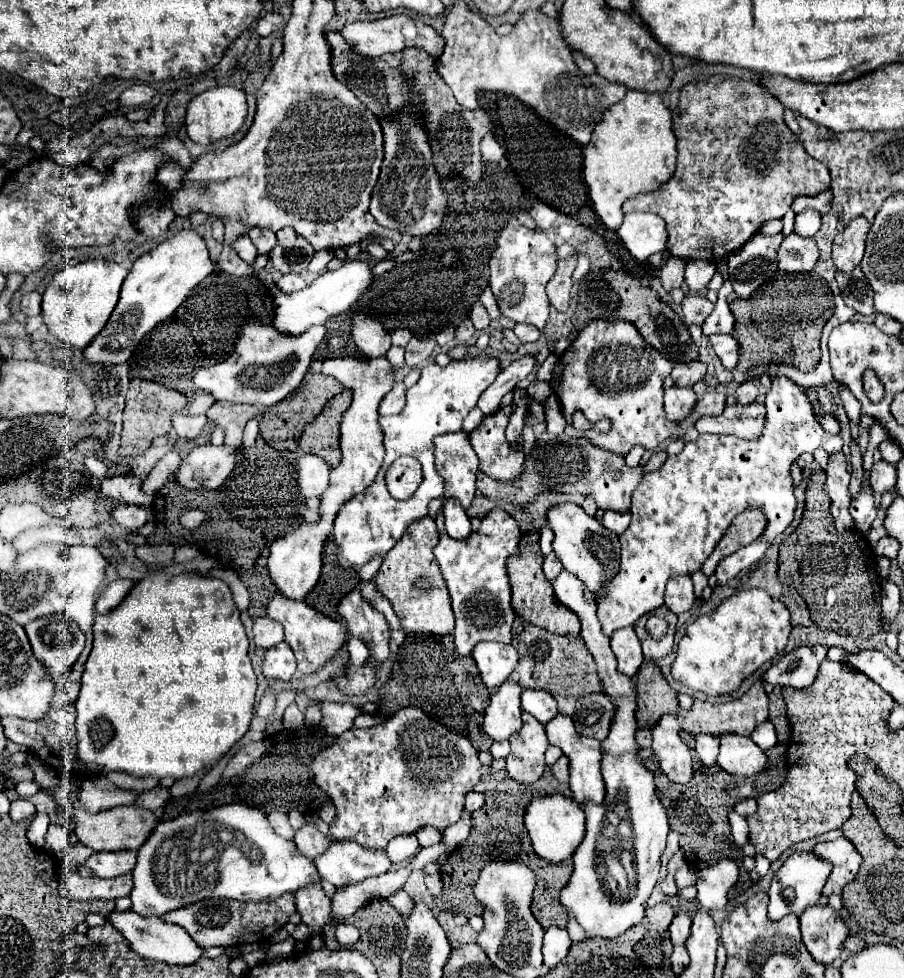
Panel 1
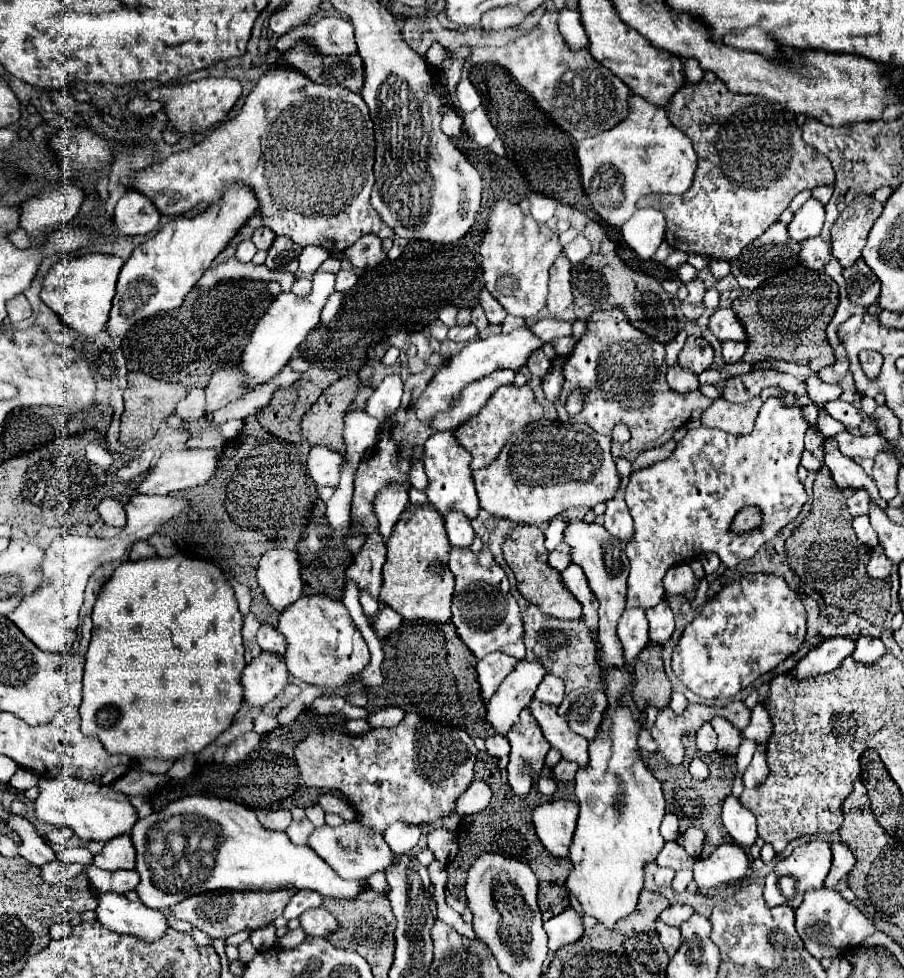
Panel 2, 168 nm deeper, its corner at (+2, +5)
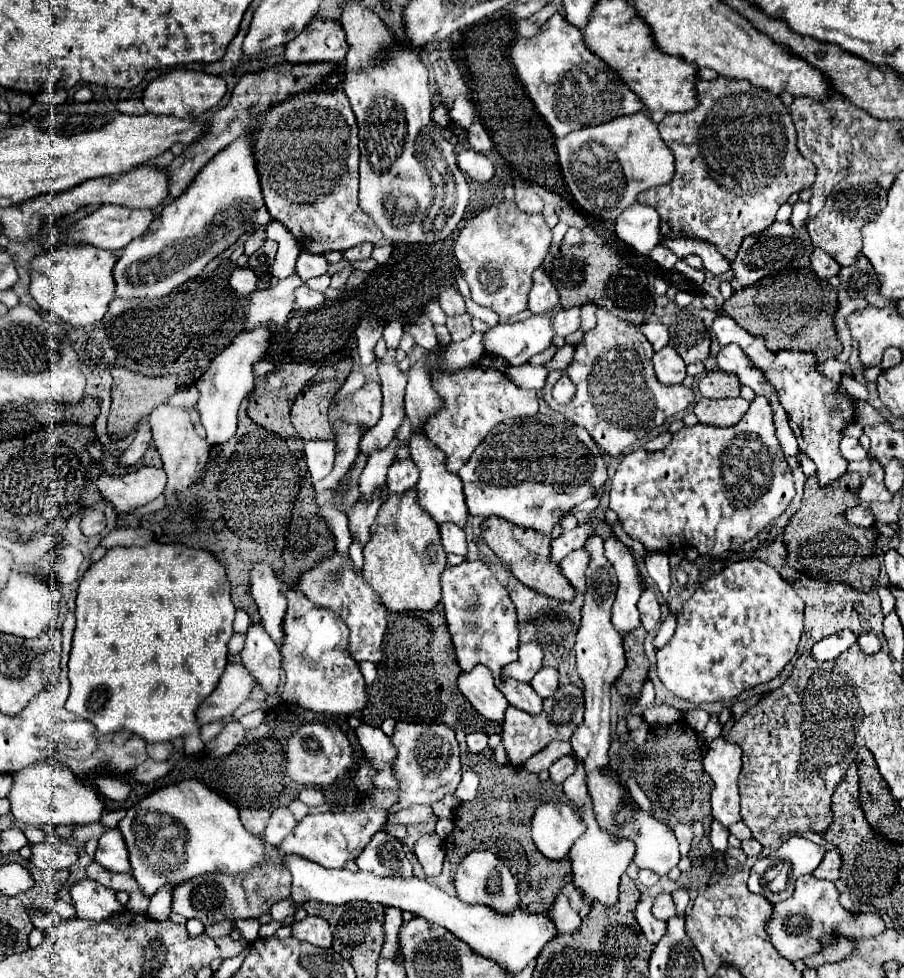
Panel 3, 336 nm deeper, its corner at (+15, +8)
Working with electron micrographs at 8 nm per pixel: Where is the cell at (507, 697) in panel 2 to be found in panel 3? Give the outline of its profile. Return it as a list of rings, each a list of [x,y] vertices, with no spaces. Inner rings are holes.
[[[521,644],[519,646],[519,658],[507,666],[503,666],[501,676],[519,680],[519,682],[531,682],[531,678],[541,670],[543,652],[539,644]]]

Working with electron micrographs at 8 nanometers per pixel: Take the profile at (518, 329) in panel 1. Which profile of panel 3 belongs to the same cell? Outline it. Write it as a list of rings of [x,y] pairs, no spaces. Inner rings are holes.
[[[579,308],[555,310],[553,318],[551,318],[551,326],[553,326],[555,336],[561,336],[561,338],[575,332],[579,328]]]

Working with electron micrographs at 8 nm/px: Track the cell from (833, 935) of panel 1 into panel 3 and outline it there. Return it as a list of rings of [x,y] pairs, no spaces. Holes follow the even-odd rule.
[[[801,876],[801,880],[797,880],[793,896],[773,906],[773,918],[769,922],[769,936],[775,948],[779,948],[779,952],[791,962],[819,952],[835,938],[859,942],[871,936],[879,936],[883,930],[885,922],[879,914],[853,914],[845,910],[839,904],[839,892],[835,884],[829,880],[817,880],[813,876]]]

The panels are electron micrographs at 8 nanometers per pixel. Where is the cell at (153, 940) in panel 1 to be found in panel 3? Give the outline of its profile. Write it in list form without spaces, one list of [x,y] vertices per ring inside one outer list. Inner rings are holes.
[[[81,880],[71,888],[73,906],[77,910],[79,918],[103,922],[117,912],[123,912],[125,906],[115,898],[115,892],[93,882],[93,880]]]

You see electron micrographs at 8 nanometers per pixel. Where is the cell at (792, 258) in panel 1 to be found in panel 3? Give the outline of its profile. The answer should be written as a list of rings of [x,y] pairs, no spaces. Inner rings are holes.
[[[813,248],[813,252],[811,252],[811,268],[815,270],[815,274],[819,278],[831,278],[831,276],[835,276],[839,272],[841,266],[827,252],[823,252],[821,248]]]

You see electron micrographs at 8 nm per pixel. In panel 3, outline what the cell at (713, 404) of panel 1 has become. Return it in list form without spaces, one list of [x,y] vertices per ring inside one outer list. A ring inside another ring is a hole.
[[[597,306],[595,316],[597,324],[593,330],[585,332],[583,340],[575,346],[575,356],[571,364],[565,370],[549,372],[541,394],[555,412],[561,412],[577,426],[583,426],[605,454],[621,456],[625,448],[645,438],[651,428],[661,426],[667,418],[695,404],[695,392],[683,384],[659,384],[651,364],[653,346],[639,332],[639,328],[625,320],[619,320],[601,306]],[[563,374],[567,374],[577,386],[575,398],[565,406],[557,404],[551,396],[553,384]]]

